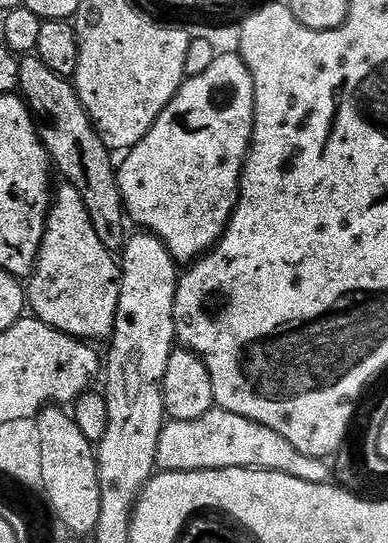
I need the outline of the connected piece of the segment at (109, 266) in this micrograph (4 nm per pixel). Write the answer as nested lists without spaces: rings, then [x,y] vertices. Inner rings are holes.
[[[65,182],[59,185],[50,201],[50,213],[46,219],[38,258],[34,261],[34,271],[28,277],[28,308],[37,319],[45,320],[48,326],[74,336],[77,340],[105,341],[113,333],[116,310],[120,306],[122,270],[115,253],[109,252],[96,235],[96,226],[92,226],[92,218],[88,218],[88,206],[84,206],[80,190]]]

